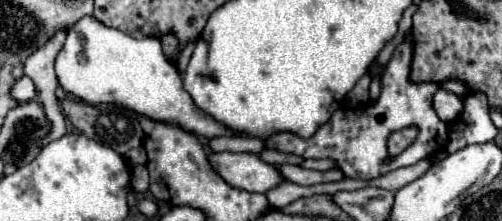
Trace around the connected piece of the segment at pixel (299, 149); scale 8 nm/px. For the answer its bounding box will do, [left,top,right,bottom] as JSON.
[264,33,448,179]

